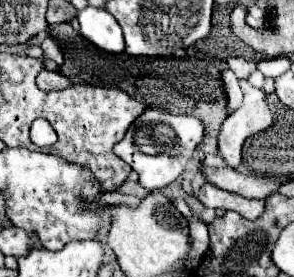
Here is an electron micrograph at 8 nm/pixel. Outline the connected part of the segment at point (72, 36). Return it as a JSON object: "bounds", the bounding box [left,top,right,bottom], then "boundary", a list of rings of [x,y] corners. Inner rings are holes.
{"bounds":[49,23,227,153],"boundary":[[[61,23],[61,25],[49,25],[49,37],[53,37],[61,51],[63,51],[63,65],[61,65],[61,73],[71,77],[75,83],[91,83],[91,85],[101,85],[101,87],[119,87],[123,91],[127,91],[133,99],[139,99],[141,103],[145,103],[151,109],[161,109],[173,115],[191,115],[197,117],[203,125],[205,125],[205,137],[199,145],[199,149],[203,153],[217,153],[217,133],[221,123],[225,121],[227,113],[225,113],[225,89],[223,89],[223,81],[221,81],[221,73],[195,57],[189,59],[177,59],[177,57],[131,57],[127,53],[107,53],[101,51],[99,47],[95,47],[93,43],[89,43],[81,33],[77,33],[69,23]]]}

